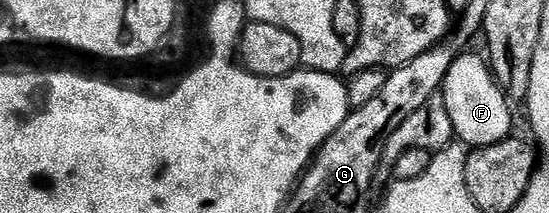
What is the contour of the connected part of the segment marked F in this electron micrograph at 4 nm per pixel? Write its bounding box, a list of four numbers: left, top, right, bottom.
[441,51,512,147]

